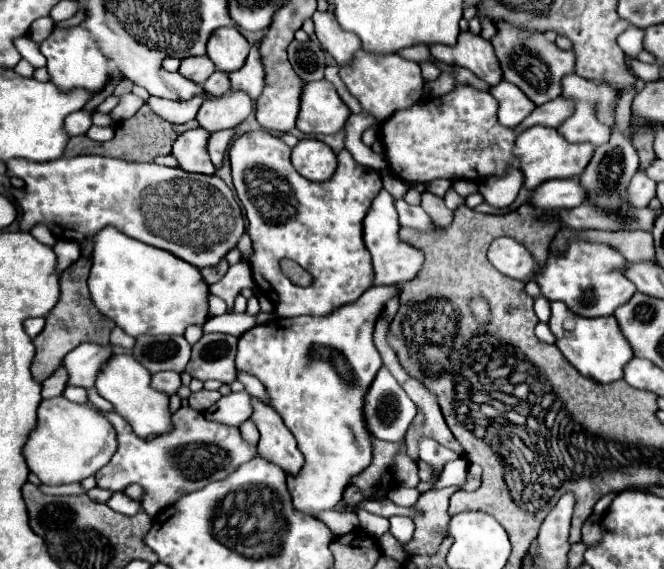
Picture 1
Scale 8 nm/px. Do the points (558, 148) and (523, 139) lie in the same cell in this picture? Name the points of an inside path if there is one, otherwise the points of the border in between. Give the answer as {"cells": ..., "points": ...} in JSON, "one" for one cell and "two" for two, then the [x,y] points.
{"cells":"one","points":[[540,134]]}

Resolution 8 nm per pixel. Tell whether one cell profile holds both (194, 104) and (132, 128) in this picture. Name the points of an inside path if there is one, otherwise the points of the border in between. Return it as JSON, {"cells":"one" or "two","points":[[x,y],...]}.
{"cells":"two","points":[[147,103],[149,104],[149,107],[158,116],[161,116],[162,118],[164,118],[165,121],[171,122],[175,125],[184,125],[196,119]]}

